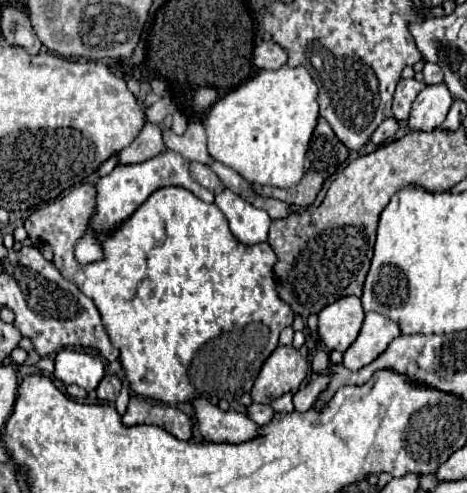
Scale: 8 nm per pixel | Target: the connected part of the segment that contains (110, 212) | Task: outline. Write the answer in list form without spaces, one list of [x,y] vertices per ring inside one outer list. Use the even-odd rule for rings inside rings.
[[[164,151],[164,153],[152,157],[152,159],[144,161],[144,163],[138,163],[138,165],[116,165],[114,171],[110,175],[102,177],[98,181],[98,185],[96,185],[96,193],[98,193],[96,195],[96,207],[94,207],[94,213],[90,217],[88,231],[80,237],[80,241],[74,247],[76,261],[82,263],[82,265],[102,261],[104,253],[102,253],[102,239],[100,237],[114,233],[160,187],[170,187],[170,185],[184,187],[184,189],[192,191],[196,197],[200,197],[202,201],[214,203],[214,193],[204,189],[200,183],[196,183],[190,177],[188,167],[190,167],[188,161],[182,155],[174,153],[174,151]]]

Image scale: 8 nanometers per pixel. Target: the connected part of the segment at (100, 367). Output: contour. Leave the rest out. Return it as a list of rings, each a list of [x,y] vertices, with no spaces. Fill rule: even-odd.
[[[64,349],[56,355],[54,365],[56,365],[54,375],[64,385],[76,383],[86,391],[94,391],[104,377],[104,363],[100,355],[76,353],[76,351]]]

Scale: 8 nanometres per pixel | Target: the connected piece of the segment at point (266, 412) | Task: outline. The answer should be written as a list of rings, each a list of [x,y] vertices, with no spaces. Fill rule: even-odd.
[[[252,403],[250,407],[246,407],[246,415],[248,415],[254,423],[264,425],[264,423],[268,423],[268,419],[272,419],[274,411],[270,409],[270,405],[258,405],[258,403]]]

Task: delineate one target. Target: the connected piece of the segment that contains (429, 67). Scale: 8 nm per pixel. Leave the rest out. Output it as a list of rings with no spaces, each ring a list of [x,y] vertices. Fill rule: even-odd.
[[[426,61],[422,73],[424,73],[424,83],[426,83],[426,85],[444,81],[444,75],[442,75],[442,69],[440,69],[438,63],[430,63],[430,61]]]

